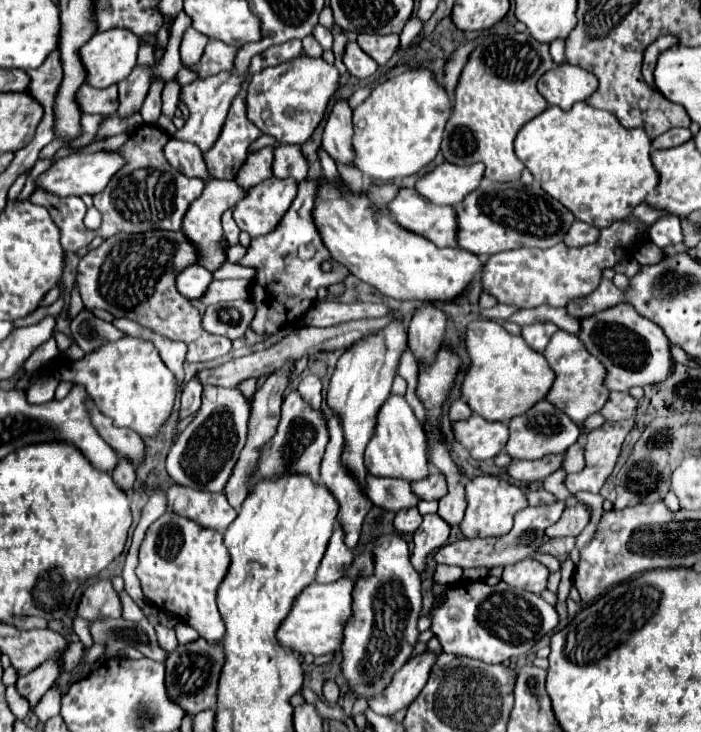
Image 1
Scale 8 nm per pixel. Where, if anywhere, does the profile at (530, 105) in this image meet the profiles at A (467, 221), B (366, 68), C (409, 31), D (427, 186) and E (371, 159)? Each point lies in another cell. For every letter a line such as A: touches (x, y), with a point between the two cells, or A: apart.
A: touches (500, 181)
B: apart
C: apart
D: touches (468, 165)
E: touches (445, 124)

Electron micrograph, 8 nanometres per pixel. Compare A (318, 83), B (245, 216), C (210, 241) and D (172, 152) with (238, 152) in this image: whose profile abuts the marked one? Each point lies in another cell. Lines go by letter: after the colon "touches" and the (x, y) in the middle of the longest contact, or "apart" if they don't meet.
A: touches (248, 117)
B: apart
C: touches (223, 179)
D: touches (206, 166)

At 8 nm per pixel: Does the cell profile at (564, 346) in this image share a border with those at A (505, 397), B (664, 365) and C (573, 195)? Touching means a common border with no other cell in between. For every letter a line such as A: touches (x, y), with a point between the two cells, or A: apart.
A: touches (553, 373)
B: touches (597, 359)
C: apart

